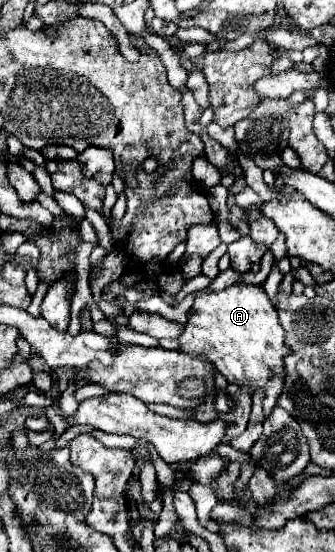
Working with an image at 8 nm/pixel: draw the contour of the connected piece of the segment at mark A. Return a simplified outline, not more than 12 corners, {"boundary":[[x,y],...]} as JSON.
{"boundary":[[262,286],[198,292],[180,352],[264,390],[270,418],[290,348]]}

